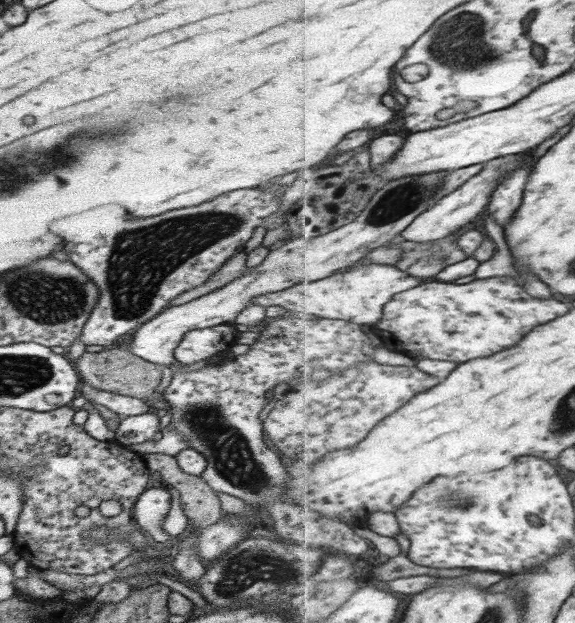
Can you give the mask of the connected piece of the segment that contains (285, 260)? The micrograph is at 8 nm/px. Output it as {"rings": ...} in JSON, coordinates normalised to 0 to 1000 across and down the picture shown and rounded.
{"rings":[[[763,274],[751,281],[717,281],[703,287],[685,287],[647,315],[626,348],[588,366],[588,371],[563,371],[553,358],[543,363],[541,376],[517,376],[496,393],[470,401],[468,408],[431,437],[400,454],[343,477],[339,482],[290,493],[259,515],[245,518],[223,544],[219,560],[257,583],[278,591],[304,579],[301,560],[325,531],[351,528],[383,520],[403,518],[407,512],[437,490],[447,474],[490,467],[499,461],[525,453],[548,453],[581,441],[598,429],[626,419],[647,401],[678,392],[685,380],[696,379],[729,345],[737,343],[758,326],[758,307],[783,283],[781,274]]]}

